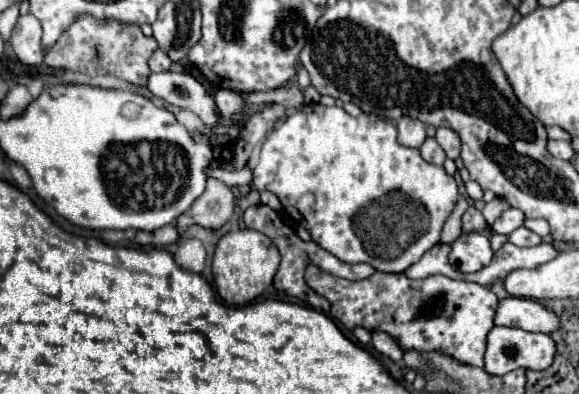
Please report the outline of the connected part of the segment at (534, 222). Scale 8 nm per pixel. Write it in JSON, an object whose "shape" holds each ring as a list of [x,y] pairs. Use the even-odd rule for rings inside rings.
{"shape":[[[527,219],[525,227],[531,229],[531,231],[535,231],[541,237],[545,237],[549,233],[549,223],[545,223],[545,219]]]}

